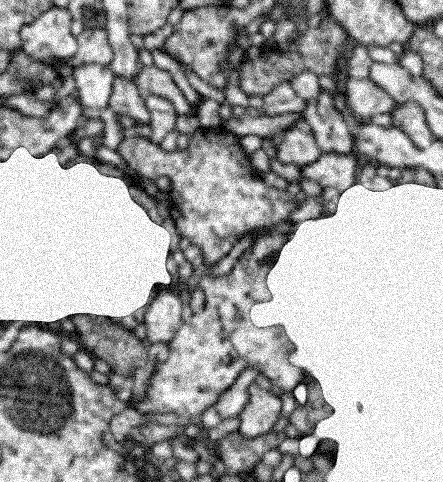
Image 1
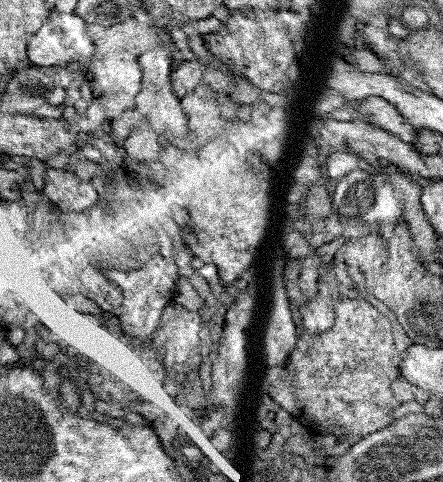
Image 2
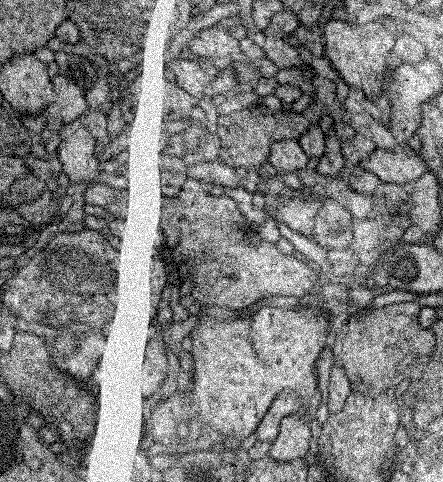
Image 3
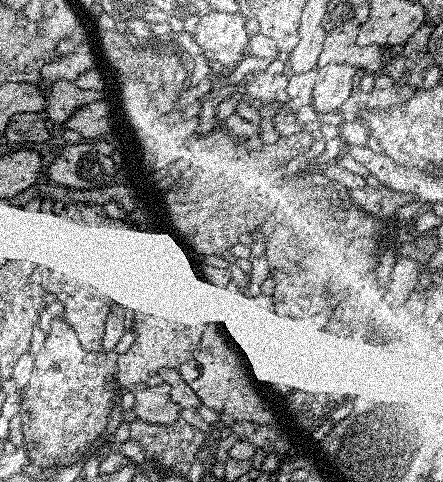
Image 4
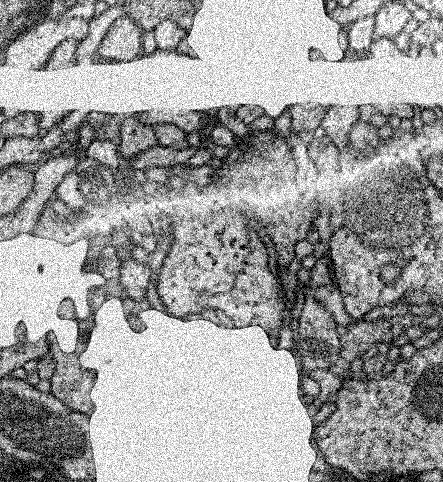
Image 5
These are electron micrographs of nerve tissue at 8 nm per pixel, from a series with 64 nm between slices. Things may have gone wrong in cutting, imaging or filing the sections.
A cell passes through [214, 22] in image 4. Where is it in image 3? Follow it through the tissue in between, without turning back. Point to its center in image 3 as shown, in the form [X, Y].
[189, 76]

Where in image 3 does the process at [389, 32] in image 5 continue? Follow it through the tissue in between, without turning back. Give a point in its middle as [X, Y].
[75, 154]

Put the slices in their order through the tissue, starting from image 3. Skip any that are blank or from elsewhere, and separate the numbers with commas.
3, 4, 1, 2, 5

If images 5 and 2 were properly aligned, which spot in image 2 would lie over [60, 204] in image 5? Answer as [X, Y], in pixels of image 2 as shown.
[389, 221]

